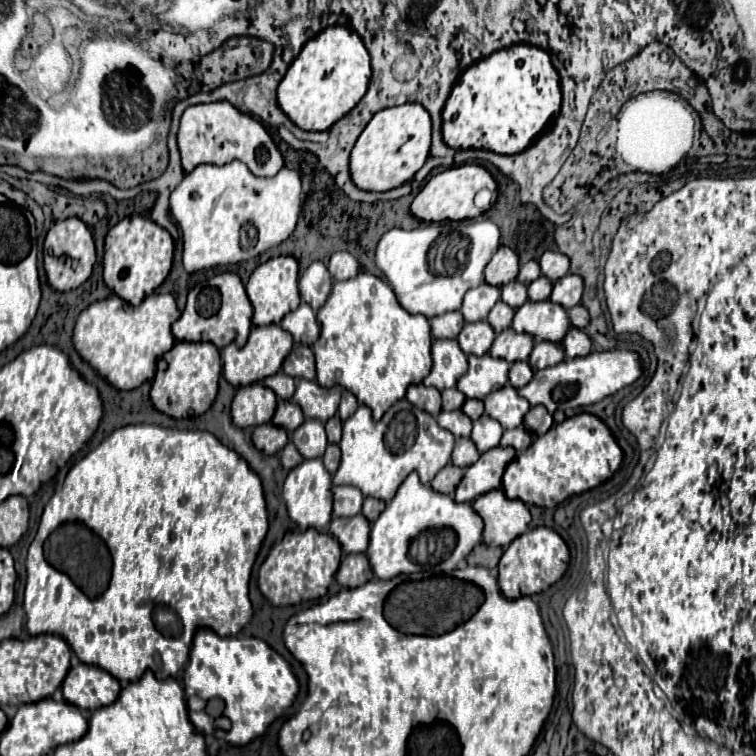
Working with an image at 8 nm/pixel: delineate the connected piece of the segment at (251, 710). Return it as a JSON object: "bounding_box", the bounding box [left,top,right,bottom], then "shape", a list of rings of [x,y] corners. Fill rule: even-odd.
{"bounding_box":[184,629,298,745],"shape":[[[198,629],[194,635],[190,659],[184,671],[184,695],[186,697],[200,697],[200,699],[212,699],[220,697],[226,703],[224,715],[232,721],[232,729],[228,733],[220,733],[220,737],[232,745],[246,745],[252,739],[260,737],[266,727],[282,715],[284,709],[288,709],[296,695],[298,695],[298,679],[292,673],[290,665],[272,649],[268,643],[264,643],[258,637],[220,637],[212,629]]]}

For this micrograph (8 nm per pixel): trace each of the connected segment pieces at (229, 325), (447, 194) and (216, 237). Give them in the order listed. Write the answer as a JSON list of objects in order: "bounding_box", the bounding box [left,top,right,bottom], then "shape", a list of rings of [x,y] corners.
[{"bounding_box":[172,273,252,347],"shape":[[[222,273],[208,279],[204,285],[195,285],[187,295],[186,309],[172,325],[172,333],[178,341],[210,341],[216,347],[228,343],[244,345],[252,329],[252,303],[246,295],[244,283],[236,273]]]},{"bounding_box":[412,165,496,221],"shape":[[[480,165],[450,167],[438,175],[434,175],[422,187],[422,191],[416,195],[416,199],[412,203],[412,215],[418,217],[420,221],[444,221],[444,219],[462,221],[462,219],[478,217],[484,213],[484,209],[478,209],[474,205],[474,197],[480,189],[488,189],[488,191],[492,191],[492,195],[496,195],[496,181],[484,167],[480,167]]]},{"bounding_box":[170,161,300,273],"shape":[[[232,161],[228,165],[198,165],[194,171],[186,173],[182,183],[170,195],[170,211],[174,211],[174,219],[182,231],[184,241],[184,269],[188,273],[248,261],[262,251],[286,241],[298,221],[300,215],[300,175],[288,167],[282,167],[274,177],[256,177],[242,161]]]}]

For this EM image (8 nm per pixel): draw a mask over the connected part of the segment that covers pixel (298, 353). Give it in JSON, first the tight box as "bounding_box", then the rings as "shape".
{"bounding_box":[282,345,316,379],"shape":[[[294,345],[282,365],[284,373],[294,379],[316,379],[316,357],[308,345]]]}

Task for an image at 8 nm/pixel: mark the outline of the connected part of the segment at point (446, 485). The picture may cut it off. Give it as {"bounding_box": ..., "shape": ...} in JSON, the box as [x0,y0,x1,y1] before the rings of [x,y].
{"bounding_box":[432,463,464,497],"shape":[[[448,463],[434,479],[432,479],[432,489],[438,493],[446,493],[450,497],[454,497],[454,491],[458,487],[458,483],[462,481],[464,471],[452,463]]]}

